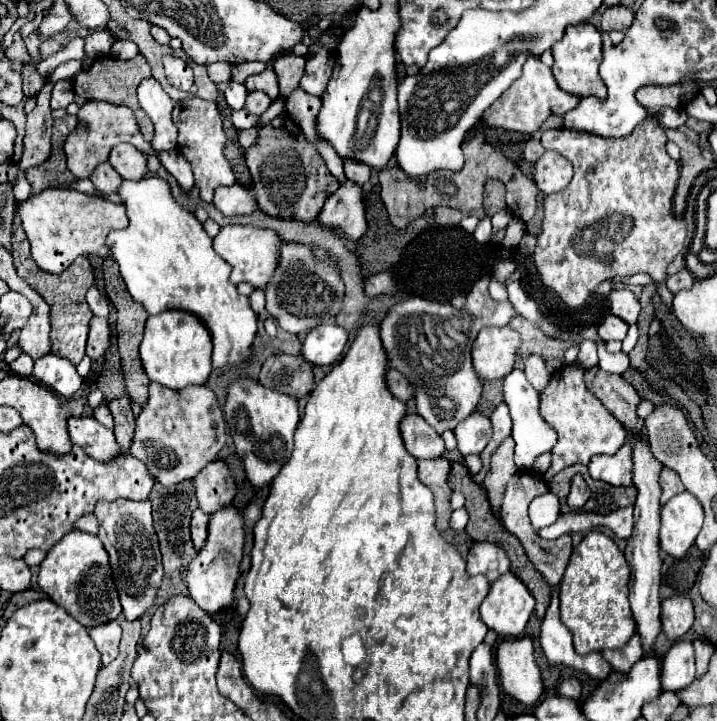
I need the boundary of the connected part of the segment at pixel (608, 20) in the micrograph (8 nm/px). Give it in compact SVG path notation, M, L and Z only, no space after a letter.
M610 6L602 12L602 30L604 32L612 32L612 30L620 30L626 32L632 26L634 14L626 8L626 6Z

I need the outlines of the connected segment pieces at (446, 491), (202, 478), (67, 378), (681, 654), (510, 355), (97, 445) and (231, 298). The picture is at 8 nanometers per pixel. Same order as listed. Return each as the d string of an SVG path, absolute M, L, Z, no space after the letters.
M446 458L438 460L418 460L420 480L434 492L436 498L436 528L440 532L450 530L450 486L446 484L446 474L450 474L450 462Z
M222 460L208 464L194 480L194 490L198 504L204 512L214 514L218 508L224 508L236 496L236 484L230 476L228 466Z
M52 352L42 356L34 364L32 376L34 380L38 380L40 384L46 384L46 388L50 388L62 398L74 396L82 386L82 378L78 376L76 368L66 358L60 358Z
M690 638L676 640L662 656L662 690L678 692L694 680L694 646Z
M510 326L482 328L474 348L472 360L482 380L504 378L514 370L514 362L520 348L520 334Z
M70 418L68 432L76 446L80 446L96 462L110 462L122 456L124 448L116 442L114 430L98 424L94 418Z
M152 176L152 178L142 178L142 180L136 180L136 182L124 180L118 194L120 194L122 200L124 200L124 206L126 206L126 212L128 212L128 218L130 218L130 226L124 228L124 230L112 230L112 232L108 234L108 248L110 248L110 252L114 254L114 260L116 260L118 266L120 266L120 274L122 274L122 278L124 278L124 282L126 282L128 292L132 294L132 298L134 298L136 302L140 302L140 304L146 308L148 314L160 314L160 312L164 312L164 310L184 310L184 312L190 312L190 314L194 314L196 318L200 318L200 322L208 328L208 332L210 332L210 336L212 336L212 346L214 346L214 348L212 348L212 366L214 366L214 370L230 370L230 368L234 368L234 366L246 364L246 362L252 358L252 344L254 344L254 338L256 338L256 334L258 334L258 314L250 308L250 300L248 300L246 296L240 296L238 290L236 290L236 284L230 282L230 264L224 264L224 260L214 252L214 248L212 248L212 238L206 234L206 230L204 230L202 224L196 220L196 216L194 216L192 212L188 212L186 208L182 208L182 206L172 198L170 186L168 186L162 178L156 178L156 176Z

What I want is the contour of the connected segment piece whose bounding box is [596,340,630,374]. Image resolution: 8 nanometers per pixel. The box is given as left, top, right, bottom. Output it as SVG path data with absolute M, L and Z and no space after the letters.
M598 340L596 346L598 346L598 358L600 358L600 364L598 364L598 366L600 366L604 372L622 374L624 370L630 368L628 356L626 356L624 352L616 352L616 354L608 352L608 350L606 350L606 344L604 344L602 340Z

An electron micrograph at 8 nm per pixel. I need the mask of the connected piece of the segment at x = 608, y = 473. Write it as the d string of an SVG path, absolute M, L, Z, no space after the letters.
M626 442L614 456L594 456L588 464L590 476L612 486L632 486L632 452Z

